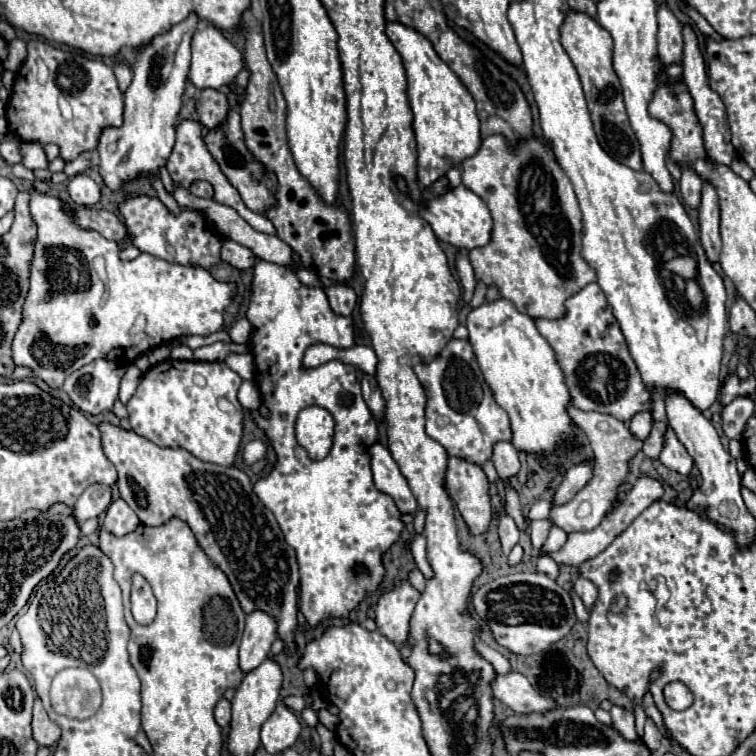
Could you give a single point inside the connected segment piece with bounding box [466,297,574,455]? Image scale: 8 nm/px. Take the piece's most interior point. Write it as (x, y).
(519, 366)

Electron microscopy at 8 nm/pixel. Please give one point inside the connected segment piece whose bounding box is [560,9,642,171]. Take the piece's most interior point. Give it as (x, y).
(589, 45)

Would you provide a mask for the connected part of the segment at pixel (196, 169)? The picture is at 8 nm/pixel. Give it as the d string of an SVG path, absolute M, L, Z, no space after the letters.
M182 121L182 123L176 127L176 143L174 143L174 149L172 149L172 153L170 153L168 161L166 161L166 169L168 169L170 177L172 177L172 181L180 183L182 187L190 187L190 183L198 181L198 179L210 181L212 187L214 187L214 201L216 201L216 203L222 203L222 205L228 205L228 207L236 209L236 211L240 213L240 217L242 217L252 229L256 229L256 231L260 231L260 233L276 235L274 225L272 225L264 215L258 215L258 213L250 211L250 209L242 203L240 193L238 193L238 191L228 183L228 179L222 175L220 167L216 165L214 157L208 153L206 145L204 145L204 141L202 141L202 129L200 129L200 125L198 125L196 121Z

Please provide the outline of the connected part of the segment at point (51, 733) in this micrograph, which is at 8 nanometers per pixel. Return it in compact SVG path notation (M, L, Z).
M36 697L34 701L34 711L32 711L34 719L32 719L32 733L34 733L34 739L40 747L54 747L60 739L60 727L50 721L50 717L46 715L44 707L42 707L42 701L40 697Z

